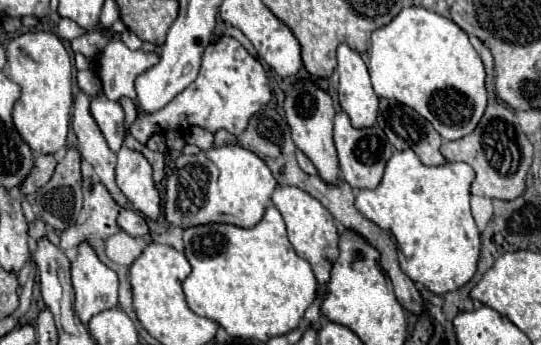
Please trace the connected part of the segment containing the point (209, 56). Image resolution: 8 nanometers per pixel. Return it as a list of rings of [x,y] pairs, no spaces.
[[[223,36],[219,42],[213,42],[205,48],[201,70],[197,80],[187,86],[181,94],[177,94],[165,108],[153,114],[141,114],[131,124],[131,134],[145,144],[149,136],[169,132],[169,130],[181,130],[183,134],[189,130],[189,118],[191,126],[201,126],[209,132],[217,132],[221,128],[229,130],[231,134],[241,134],[249,122],[249,118],[261,110],[271,100],[269,80],[267,74],[257,62],[235,38]]]

